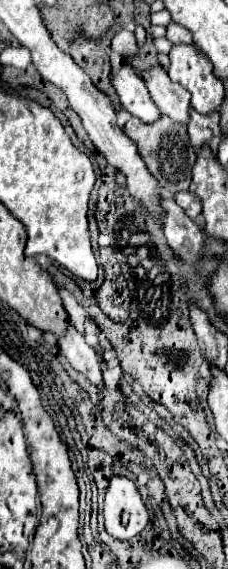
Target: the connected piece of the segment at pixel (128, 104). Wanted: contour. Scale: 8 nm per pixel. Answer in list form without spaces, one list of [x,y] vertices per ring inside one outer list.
[[[123,65],[117,73],[111,75],[111,81],[119,95],[121,107],[125,111],[129,111],[133,117],[141,119],[143,123],[155,123],[161,119],[161,113],[159,113],[157,105],[153,105],[153,99],[149,97],[143,77],[137,75],[133,67]]]

